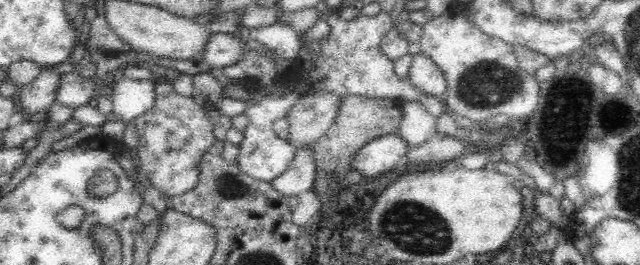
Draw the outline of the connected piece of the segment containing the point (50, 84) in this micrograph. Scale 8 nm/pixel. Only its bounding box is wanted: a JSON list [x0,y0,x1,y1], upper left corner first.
[16,69,60,115]

